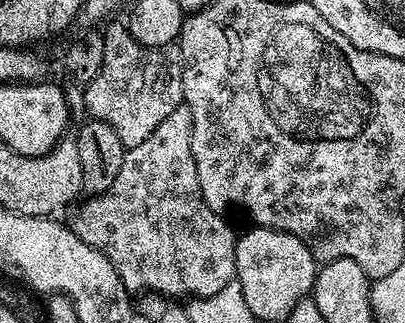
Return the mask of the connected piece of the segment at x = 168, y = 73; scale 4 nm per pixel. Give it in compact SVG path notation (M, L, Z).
M109 22L108 28L103 28L102 34L106 53L102 53L102 69L98 69L95 77L84 88L84 111L91 118L98 121L106 121L114 133L118 133L118 141L127 149L134 145L142 145L162 120L170 117L174 109L178 109L184 103L184 86L182 85L182 69L184 62L180 56L180 48L176 43L168 43L165 47L147 47L137 41L123 22Z

